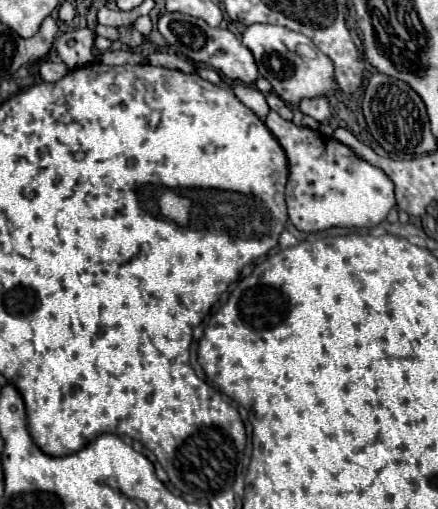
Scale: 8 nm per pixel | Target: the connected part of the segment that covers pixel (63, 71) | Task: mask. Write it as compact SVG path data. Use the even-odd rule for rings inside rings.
M49 60L40 64L39 73L44 82L55 83L65 76L68 72L64 63L53 63Z

